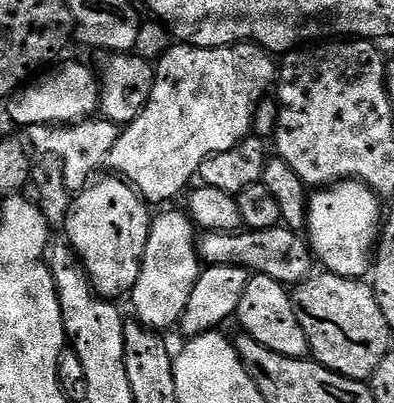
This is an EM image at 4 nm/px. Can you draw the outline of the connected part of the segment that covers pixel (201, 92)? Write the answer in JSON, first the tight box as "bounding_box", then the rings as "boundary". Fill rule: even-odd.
{"bounding_box":[105,42,279,204],"boundary":[[[236,42],[234,46],[220,46],[219,48],[199,48],[198,46],[187,46],[184,44],[170,45],[168,50],[161,55],[155,62],[153,72],[153,87],[151,88],[151,100],[147,100],[145,110],[139,112],[139,116],[128,126],[124,127],[119,136],[119,140],[115,140],[115,148],[111,148],[111,156],[107,156],[105,166],[108,167],[114,175],[120,176],[126,182],[132,184],[137,193],[145,199],[146,203],[165,202],[161,204],[169,204],[172,198],[177,198],[186,193],[190,189],[192,178],[196,179],[201,173],[201,165],[203,160],[207,160],[211,156],[215,156],[219,152],[227,152],[227,148],[235,148],[235,144],[239,144],[243,139],[250,137],[251,131],[255,126],[257,117],[257,103],[260,90],[265,90],[274,85],[275,79],[279,74],[279,66],[275,61],[274,55],[255,42]]]}

